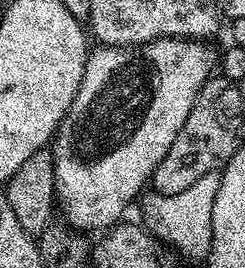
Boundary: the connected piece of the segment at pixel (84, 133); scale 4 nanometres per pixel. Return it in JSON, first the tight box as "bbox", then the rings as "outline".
{"bbox":[50,37,214,231],"outline":[[[158,37],[144,45],[100,45],[89,52],[86,71],[82,75],[82,83],[78,87],[78,95],[74,95],[66,115],[60,120],[60,126],[57,127],[56,136],[50,145],[52,158],[54,159],[54,175],[56,176],[56,200],[59,208],[64,208],[64,213],[68,216],[64,217],[67,224],[72,228],[79,231],[91,231],[90,229],[107,231],[125,216],[123,213],[127,211],[128,204],[132,200],[135,202],[145,192],[146,186],[151,182],[154,171],[158,167],[158,163],[162,163],[166,151],[170,151],[170,143],[174,143],[178,131],[182,131],[182,123],[186,123],[194,103],[201,100],[202,94],[205,92],[205,90],[203,91],[204,84],[207,83],[212,69],[214,73],[214,53],[212,57],[211,51],[204,45],[207,44],[200,39]]]}

